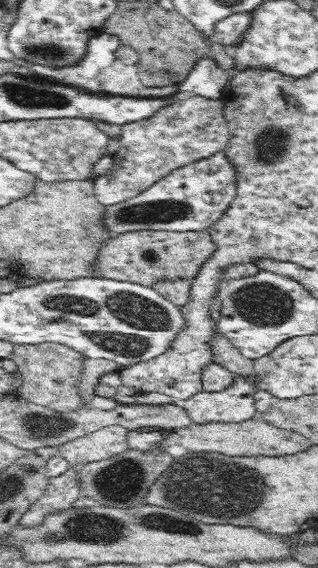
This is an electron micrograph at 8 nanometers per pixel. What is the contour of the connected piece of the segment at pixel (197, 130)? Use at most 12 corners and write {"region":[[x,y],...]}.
{"region":[[190,94],[120,126],[93,179],[107,207],[225,149],[221,99]]}

